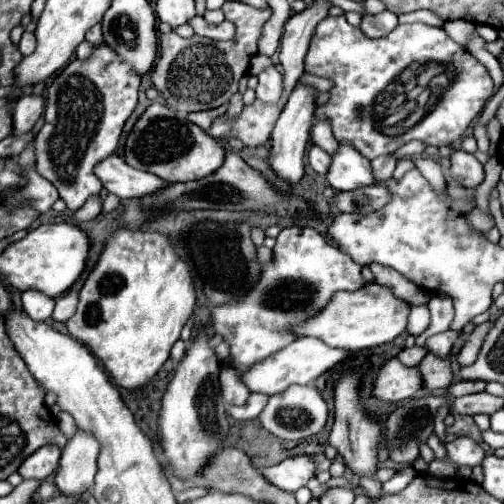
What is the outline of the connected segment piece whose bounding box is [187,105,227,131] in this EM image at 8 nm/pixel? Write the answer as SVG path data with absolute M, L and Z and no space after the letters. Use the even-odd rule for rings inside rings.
M225 105L223 107L217 107L217 109L209 109L209 111L199 111L199 113L189 113L187 115L187 119L191 121L191 123L195 123L195 125L199 125L203 131L207 131L209 129L209 125L213 123L213 119L215 117L219 117L219 115L223 115L225 113Z

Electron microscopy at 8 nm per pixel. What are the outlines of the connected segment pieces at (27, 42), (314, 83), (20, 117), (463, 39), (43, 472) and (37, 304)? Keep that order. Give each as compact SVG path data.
M25 31L21 41L19 41L19 51L23 55L29 55L29 53L33 53L33 49L35 49L35 33L33 31Z
M304 73L299 81L305 83L306 85L311 85L312 87L322 92L328 92L333 86L333 82L331 80L320 78L307 73Z
M25 95L17 101L15 111L13 111L13 135L23 135L29 133L35 125L35 121L41 117L45 107L45 99L43 97L35 97L35 95Z
M459 19L459 21L447 21L447 23L443 25L443 29L445 29L447 35L449 35L453 41L457 41L461 47L467 47L467 43L469 43L473 31L475 31L475 25L469 23L469 21L461 21L461 19Z
M43 445L21 463L17 473L23 479L43 481L55 473L55 469L59 465L59 457L61 457L61 449L57 445Z
M33 289L31 291L25 291L23 297L21 297L21 301L23 301L25 313L31 319L35 319L35 321L49 319L51 313L53 313L53 307L55 307L55 299L43 295L41 291L33 291Z

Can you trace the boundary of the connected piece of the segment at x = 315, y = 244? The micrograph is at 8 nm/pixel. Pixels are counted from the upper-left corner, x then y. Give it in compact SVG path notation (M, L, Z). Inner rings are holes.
M285 227L277 243L273 247L273 261L263 265L259 281L249 289L247 295L237 297L229 303L217 305L211 309L211 329L223 337L223 341L229 345L229 355L233 359L235 371L241 375L247 369L251 369L255 363L267 359L269 355L277 353L285 345L289 345L295 337L293 327L303 325L307 319L315 317L333 297L337 291L357 291L365 285L365 279L361 275L361 265L357 265L347 253L339 251L327 237L323 237L319 231L311 227Z

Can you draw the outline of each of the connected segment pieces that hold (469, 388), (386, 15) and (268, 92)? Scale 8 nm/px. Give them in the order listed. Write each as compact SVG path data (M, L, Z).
M457 381L453 385L449 385L447 393L453 397L461 397L461 395L469 395L469 393L479 393L485 389L485 381Z
M383 11L379 15L367 15L363 17L363 23L361 23L361 31L371 39L385 37L395 27L397 27L397 15L391 11Z
M275 65L265 67L259 75L259 85L257 85L257 99L261 101L277 101L277 97L281 97L281 73L277 71Z

